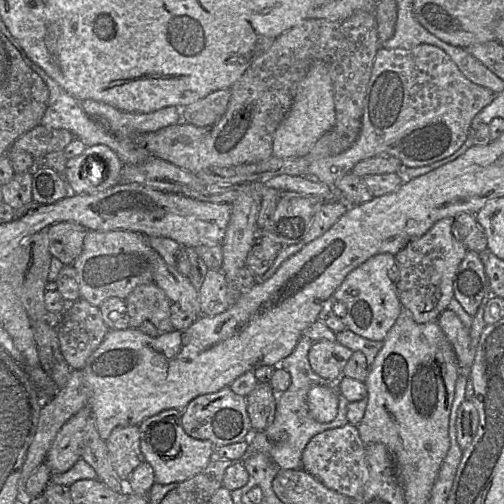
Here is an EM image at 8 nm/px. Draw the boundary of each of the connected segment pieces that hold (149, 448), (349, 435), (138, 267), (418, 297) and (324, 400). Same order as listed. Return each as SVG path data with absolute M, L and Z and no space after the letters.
M165 409L147 417L138 425L140 449L144 461L153 468L157 484L183 482L203 471L210 461L213 444L210 441L189 436L182 427L181 416L182 411L180 410Z
M352 424L326 430L311 438L305 447L302 454L303 470L328 489L355 499L362 493L367 479L365 446L357 427Z
M127 230L87 231L83 250L72 264L77 272L79 296L94 306L116 296L127 299L139 285L154 282L157 252L142 234Z
M454 217L438 220L420 238L410 241L395 256L399 271L397 292L401 306L409 310L418 324L436 321L453 298L453 280L466 256L466 246L451 231Z
M337 382L312 386L307 395L307 404L314 420L320 423L332 422L339 406Z

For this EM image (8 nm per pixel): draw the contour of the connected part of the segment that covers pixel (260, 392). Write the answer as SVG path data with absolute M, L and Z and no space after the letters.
M258 382L246 397L247 413L253 431L265 430L274 420L278 394L269 382Z

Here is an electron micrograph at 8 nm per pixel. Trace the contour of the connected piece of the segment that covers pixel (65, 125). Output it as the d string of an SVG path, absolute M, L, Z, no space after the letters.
M32 62L29 64L37 71L35 72L47 87L49 96L45 112L41 118L40 125L52 129L69 130L76 138L80 139L86 147L95 144L110 145L120 152L123 164L141 164L146 161L146 152L143 148L135 148L128 151L128 147L121 145L122 139L108 132L105 124L89 117L80 106L80 101L66 93L53 79L51 79L39 66Z

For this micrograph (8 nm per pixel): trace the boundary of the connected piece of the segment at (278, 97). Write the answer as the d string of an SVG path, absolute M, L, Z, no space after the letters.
M356 12L346 20L335 22L325 19L305 19L281 34L254 58L240 79L231 86L227 110L214 125L198 127L181 122L152 133L136 134L136 137L152 156L164 159L195 175L209 168L267 160L272 156L274 133L291 108L299 82L307 74L310 65L314 61L319 61L326 66L334 87L336 120L331 129L329 155L339 155L350 148L359 135L366 90L380 46L374 12Z

